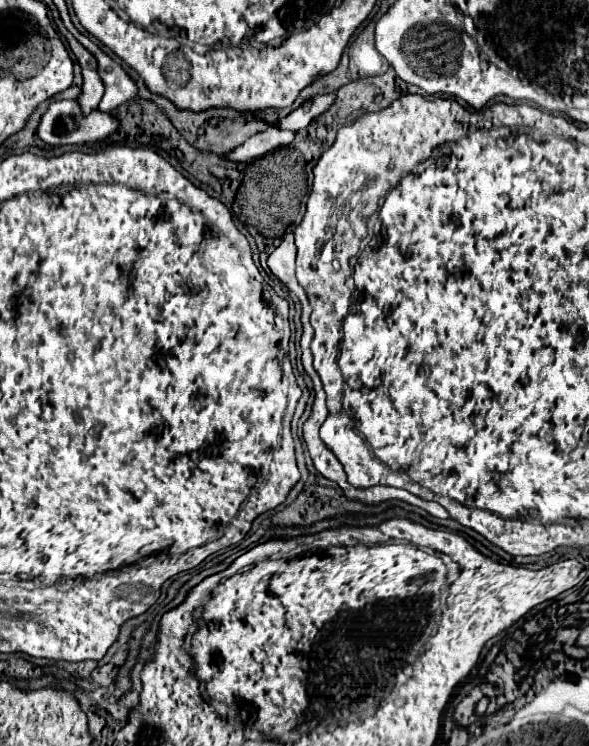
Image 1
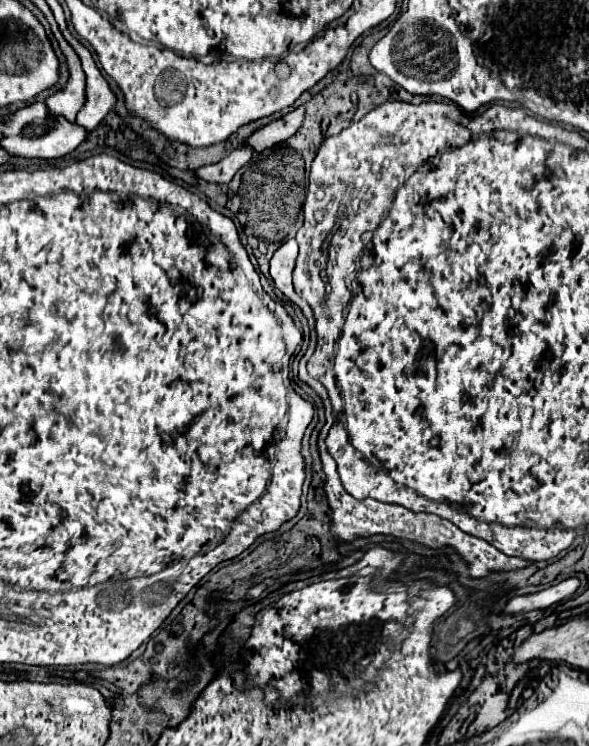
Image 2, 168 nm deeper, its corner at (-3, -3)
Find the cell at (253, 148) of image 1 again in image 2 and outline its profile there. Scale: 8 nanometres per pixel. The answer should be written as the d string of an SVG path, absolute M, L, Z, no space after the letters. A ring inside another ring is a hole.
M240 145L236 151L232 151L228 157L224 157L222 161L214 163L214 165L206 165L200 167L196 171L196 175L204 181L210 183L230 183L230 179L234 177L234 173L244 167L246 163L250 163L250 159L256 155L256 151L250 145Z

